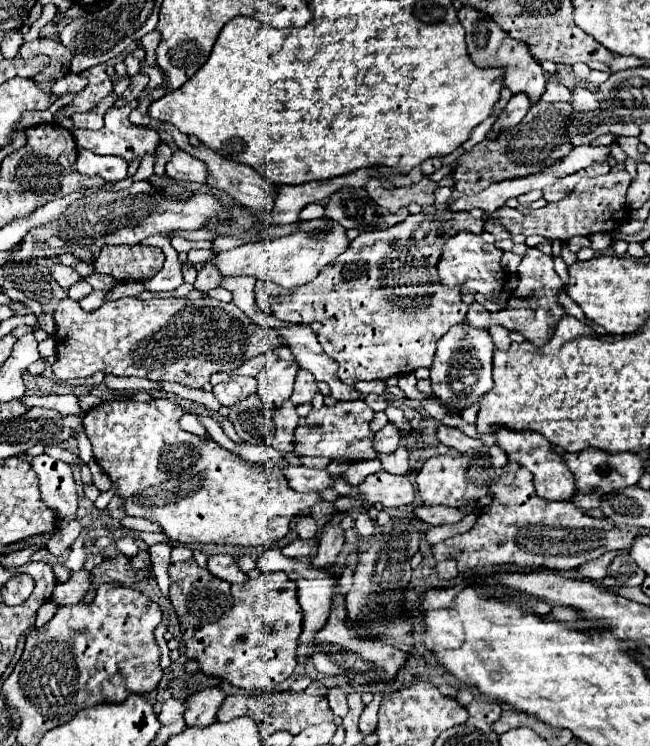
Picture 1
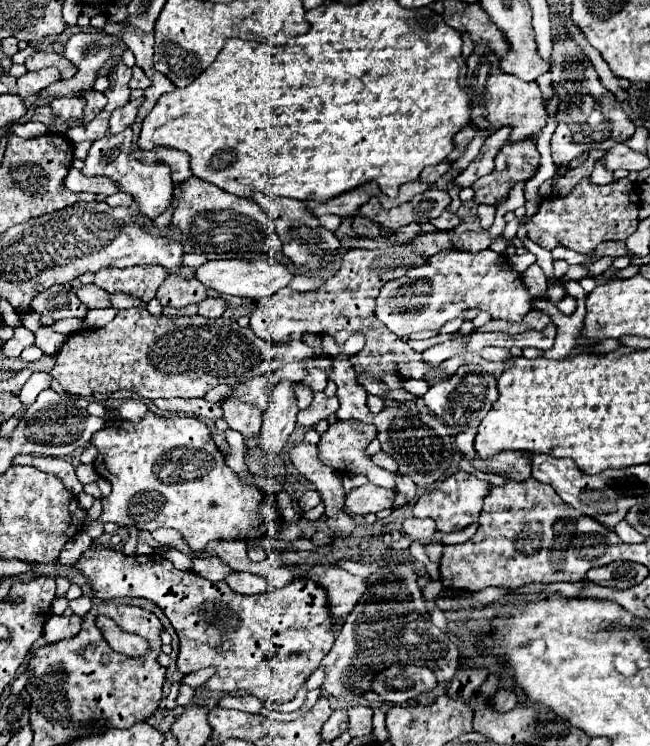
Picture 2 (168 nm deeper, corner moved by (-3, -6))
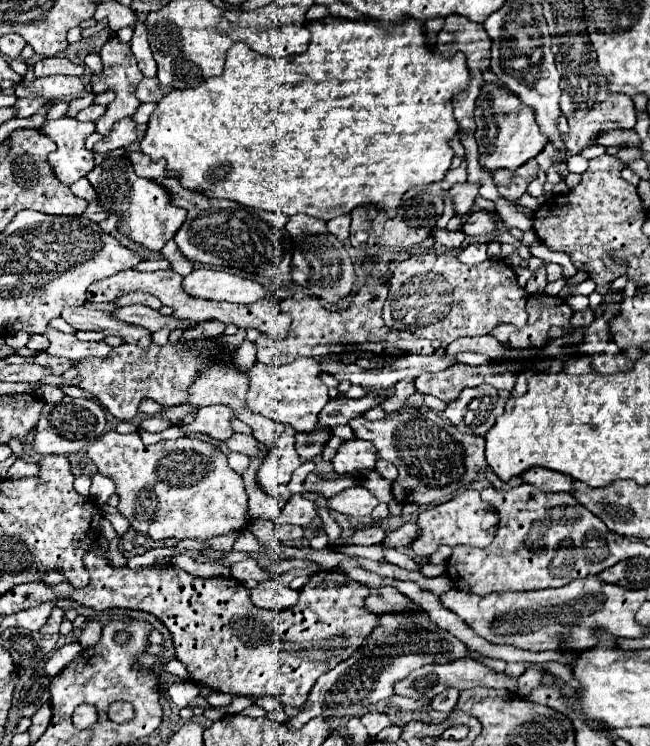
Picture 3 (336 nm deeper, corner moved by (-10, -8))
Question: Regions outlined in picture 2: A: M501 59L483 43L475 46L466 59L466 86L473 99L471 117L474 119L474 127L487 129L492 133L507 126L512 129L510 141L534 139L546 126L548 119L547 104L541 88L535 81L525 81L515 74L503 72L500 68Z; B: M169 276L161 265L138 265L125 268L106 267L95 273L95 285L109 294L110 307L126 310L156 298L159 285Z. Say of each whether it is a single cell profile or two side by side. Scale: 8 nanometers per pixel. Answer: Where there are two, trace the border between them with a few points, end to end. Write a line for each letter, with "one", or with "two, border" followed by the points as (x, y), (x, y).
A: one
B: two, border (110, 293), (122, 291), (136, 296), (144, 303)

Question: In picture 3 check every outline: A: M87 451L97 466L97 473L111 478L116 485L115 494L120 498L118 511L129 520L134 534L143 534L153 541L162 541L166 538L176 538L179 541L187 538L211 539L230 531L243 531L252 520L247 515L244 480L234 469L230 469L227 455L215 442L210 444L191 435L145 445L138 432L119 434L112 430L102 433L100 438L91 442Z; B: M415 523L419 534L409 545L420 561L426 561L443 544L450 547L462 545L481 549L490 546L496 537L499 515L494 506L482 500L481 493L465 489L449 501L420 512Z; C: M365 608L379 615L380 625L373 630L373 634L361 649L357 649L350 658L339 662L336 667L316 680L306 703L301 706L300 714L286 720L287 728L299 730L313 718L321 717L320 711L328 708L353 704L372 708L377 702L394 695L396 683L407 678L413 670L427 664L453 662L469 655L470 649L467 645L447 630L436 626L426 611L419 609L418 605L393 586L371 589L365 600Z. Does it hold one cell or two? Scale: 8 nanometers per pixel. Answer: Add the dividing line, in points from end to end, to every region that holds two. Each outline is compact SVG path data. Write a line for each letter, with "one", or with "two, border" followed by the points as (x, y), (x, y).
A: one
B: one
C: two, border (418, 609), (400, 613), (381, 613), (379, 615)

